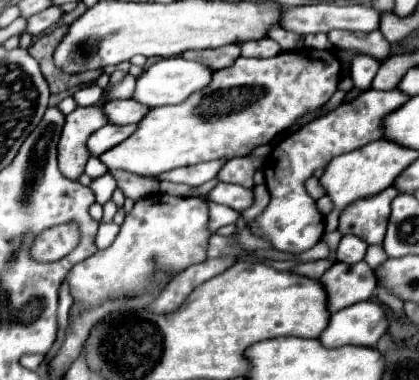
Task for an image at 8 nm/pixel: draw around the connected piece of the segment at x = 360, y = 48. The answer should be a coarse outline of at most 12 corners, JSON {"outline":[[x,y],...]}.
{"outline":[[331,30],[339,50],[367,54],[383,62],[391,44],[381,32]]}

